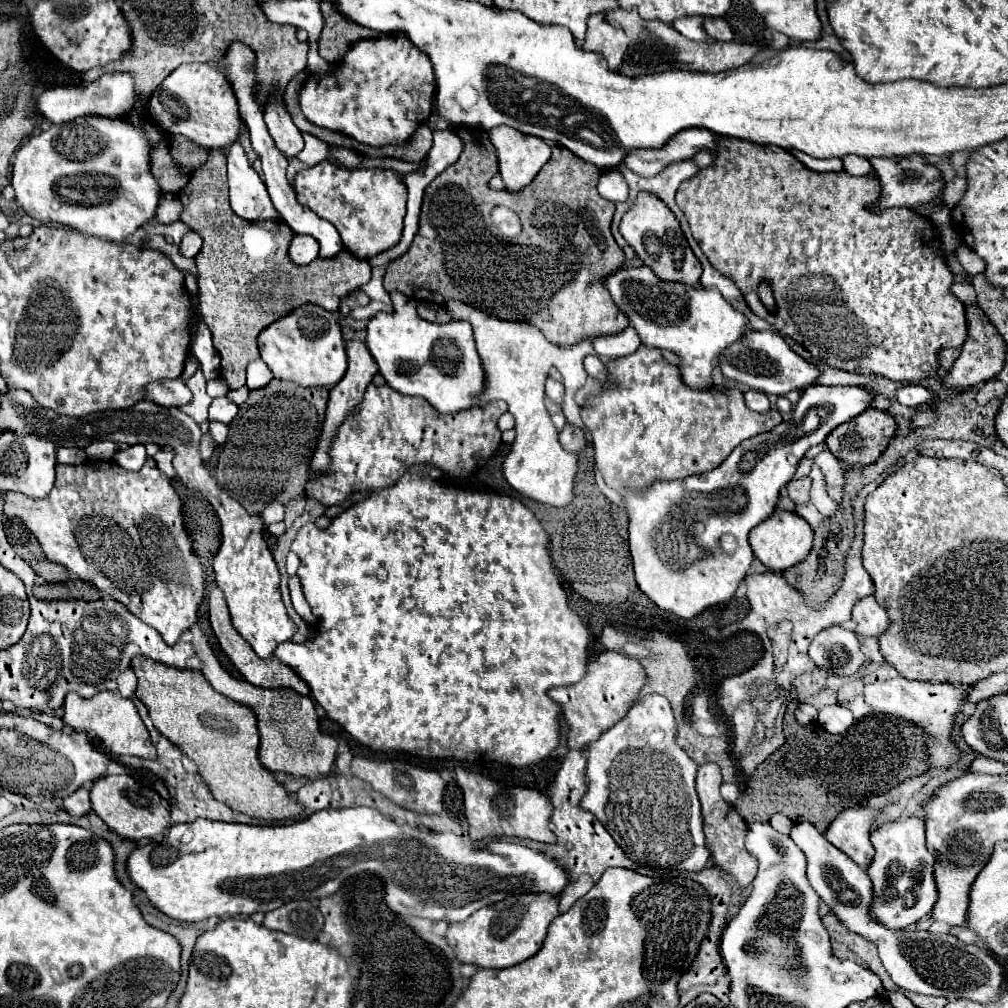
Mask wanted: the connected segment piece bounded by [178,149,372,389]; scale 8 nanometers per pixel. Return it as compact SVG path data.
M212 149L208 153L208 161L192 173L188 187L182 189L178 193L178 197L184 205L180 219L192 231L198 231L204 239L200 253L194 257L196 269L198 269L198 287L200 287L198 309L202 313L206 327L212 333L214 349L220 353L220 359L222 359L220 375L228 381L230 389L238 389L238 387L246 385L246 365L250 361L260 359L256 339L262 329L266 329L270 323L288 315L290 311L294 311L298 305L304 305L304 303L316 303L328 311L338 311L342 297L346 297L350 291L360 289L364 283L370 281L372 269L370 269L368 261L352 257L352 253L348 253L346 249L342 249L336 257L330 257L330 259L318 257L316 261L312 261L306 267L296 265L288 257L288 245L294 237L294 231L284 221L266 219L266 221L252 223L252 221L238 217L232 211L230 201L228 201L226 157L220 149Z

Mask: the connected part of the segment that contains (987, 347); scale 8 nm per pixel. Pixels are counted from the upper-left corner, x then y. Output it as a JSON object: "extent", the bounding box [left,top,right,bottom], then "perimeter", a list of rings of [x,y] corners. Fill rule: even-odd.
{"extent":[942,309,1006,393],"perimeter":[[[966,309],[966,319],[968,319],[968,339],[962,345],[962,353],[956,359],[952,371],[942,379],[944,387],[954,393],[962,393],[968,391],[970,387],[978,385],[980,381],[990,381],[994,379],[1002,367],[1004,367],[1004,357],[1006,357],[1006,341],[1004,337],[996,331],[996,327],[988,321],[988,317],[984,313],[980,313],[980,309]]]}

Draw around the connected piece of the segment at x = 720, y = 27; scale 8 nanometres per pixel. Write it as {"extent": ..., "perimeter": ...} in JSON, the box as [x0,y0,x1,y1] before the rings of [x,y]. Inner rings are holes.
{"extent":[704,17,734,41],"perimeter":[[[708,17],[704,21],[704,27],[706,27],[706,33],[716,41],[732,41],[732,37],[734,37],[732,29],[728,27],[724,17]]]}

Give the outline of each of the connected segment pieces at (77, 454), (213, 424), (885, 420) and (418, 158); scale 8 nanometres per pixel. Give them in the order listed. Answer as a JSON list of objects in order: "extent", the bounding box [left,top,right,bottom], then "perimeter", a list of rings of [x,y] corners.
[{"extent":[58,447,88,465],"perimeter":[[[66,447],[58,449],[58,463],[62,463],[62,465],[80,465],[86,459],[88,457],[86,457],[84,449],[66,449]]]},{"extent":[210,421,228,443],"perimeter":[[[210,421],[210,435],[216,443],[224,443],[226,441],[226,435],[228,435],[228,425],[220,423],[220,421]]]},{"extent":[826,407,896,467],"perimeter":[[[870,407],[864,413],[856,415],[854,419],[838,425],[828,435],[826,445],[832,451],[832,455],[836,455],[848,467],[864,467],[864,465],[874,463],[884,453],[884,449],[888,447],[888,443],[894,437],[894,433],[896,433],[896,421],[894,421],[894,417],[890,417],[884,411],[878,411],[878,409]]]},{"extent":[394,125,432,163],"perimeter":[[[422,125],[404,147],[394,147],[394,149],[396,149],[394,159],[422,163],[428,157],[428,151],[432,149],[432,131],[426,125]]]}]

